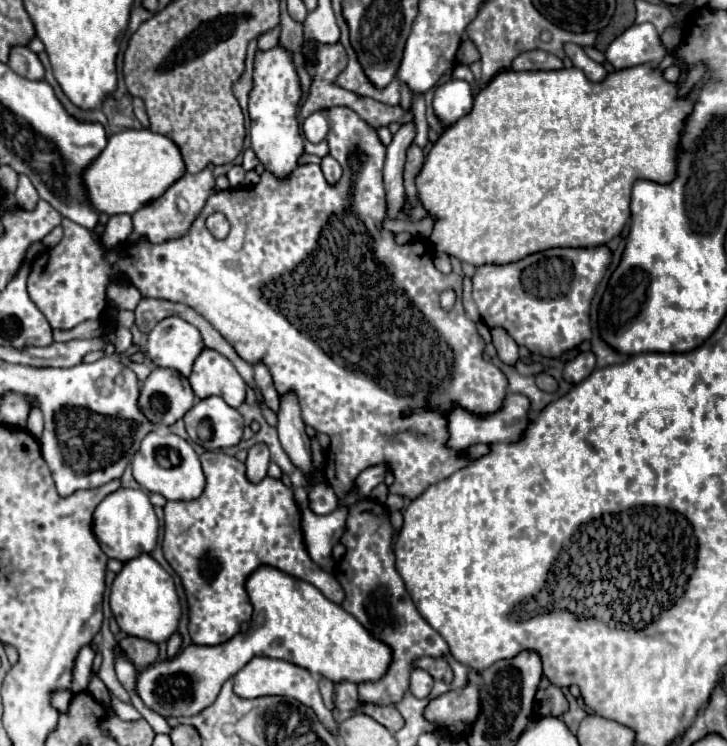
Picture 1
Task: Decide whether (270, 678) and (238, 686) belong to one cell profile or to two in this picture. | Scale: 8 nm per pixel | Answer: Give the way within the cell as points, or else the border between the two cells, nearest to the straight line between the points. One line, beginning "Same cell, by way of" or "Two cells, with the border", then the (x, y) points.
Same cell, by way of (270, 684)

